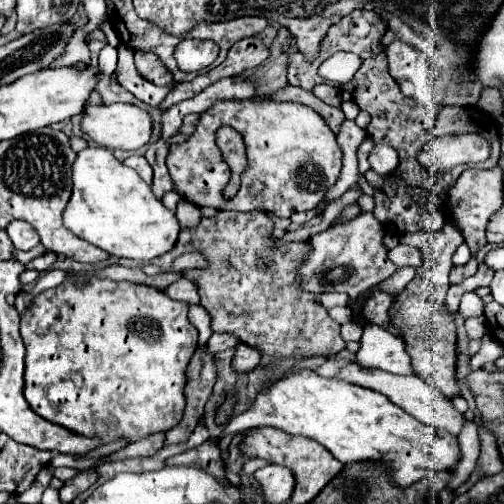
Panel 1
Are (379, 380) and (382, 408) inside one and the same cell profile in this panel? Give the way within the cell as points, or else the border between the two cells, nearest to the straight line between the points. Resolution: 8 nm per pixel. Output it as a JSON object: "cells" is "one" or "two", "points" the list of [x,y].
{"cells":"two","points":[[334,377],[374,390],[375,392],[380,392],[387,396],[393,404],[400,406],[407,414],[413,416],[413,418],[440,431],[457,435]]}

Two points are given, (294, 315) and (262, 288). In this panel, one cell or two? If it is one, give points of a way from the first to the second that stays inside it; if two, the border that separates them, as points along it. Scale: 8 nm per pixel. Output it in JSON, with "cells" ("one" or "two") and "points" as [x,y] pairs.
{"cells":"one","points":[[297,312]]}

